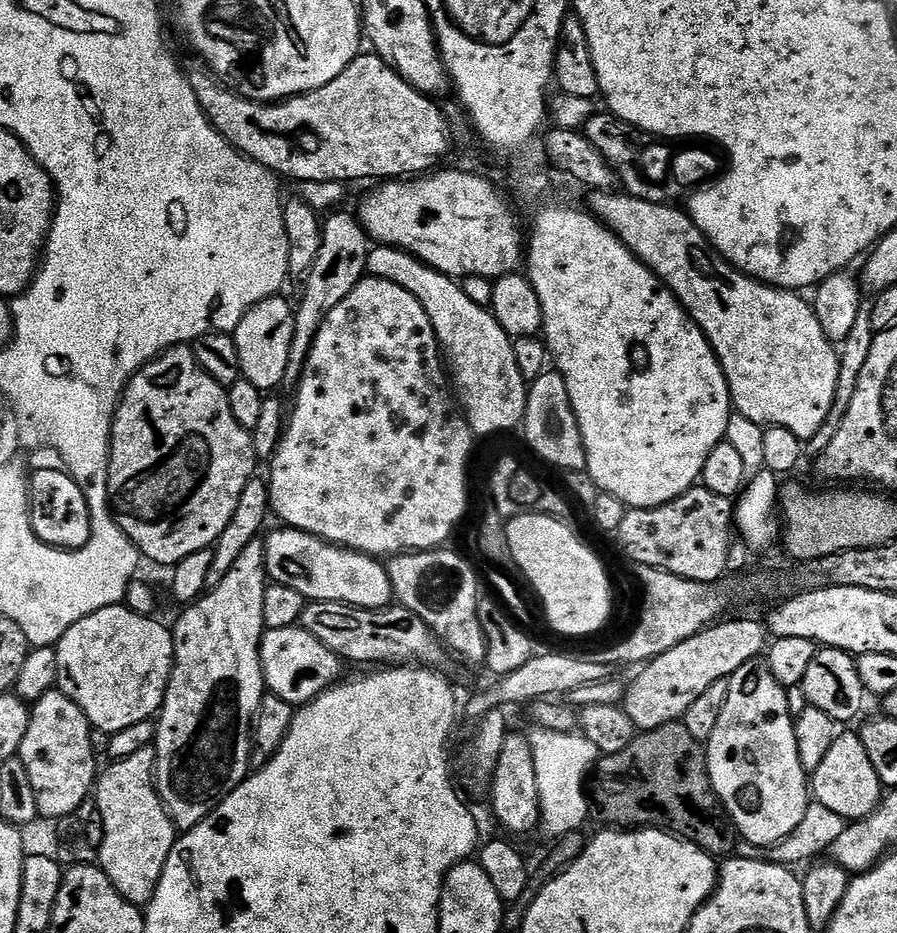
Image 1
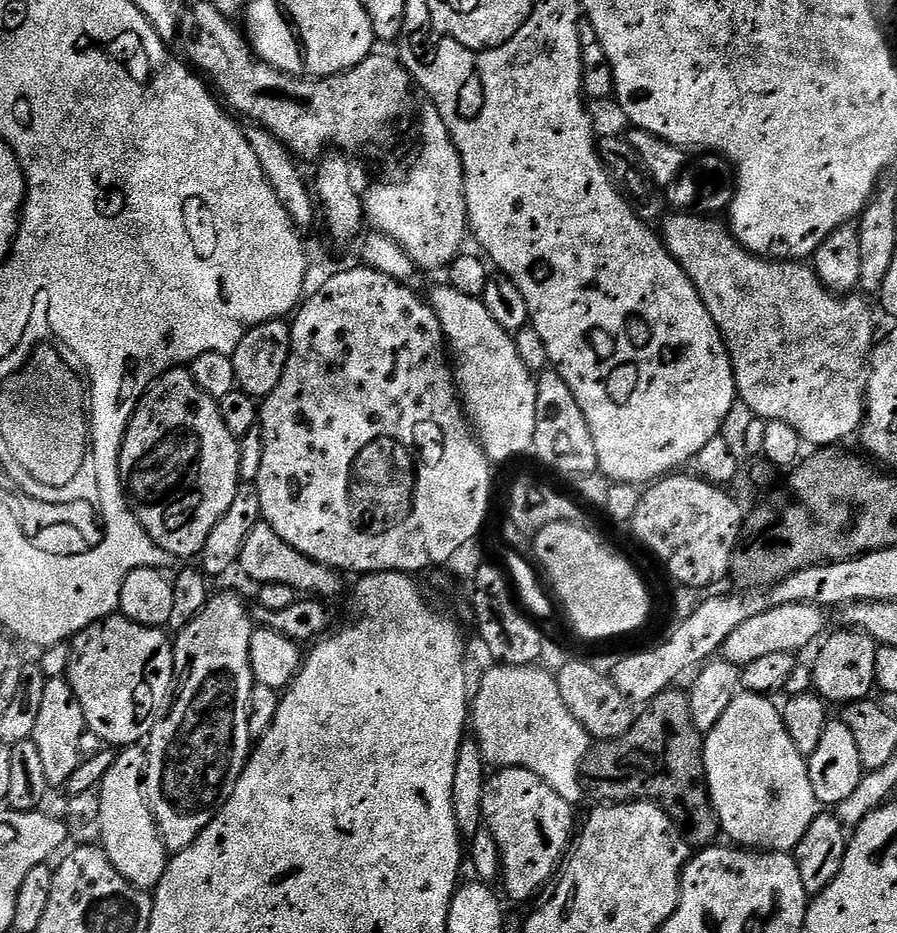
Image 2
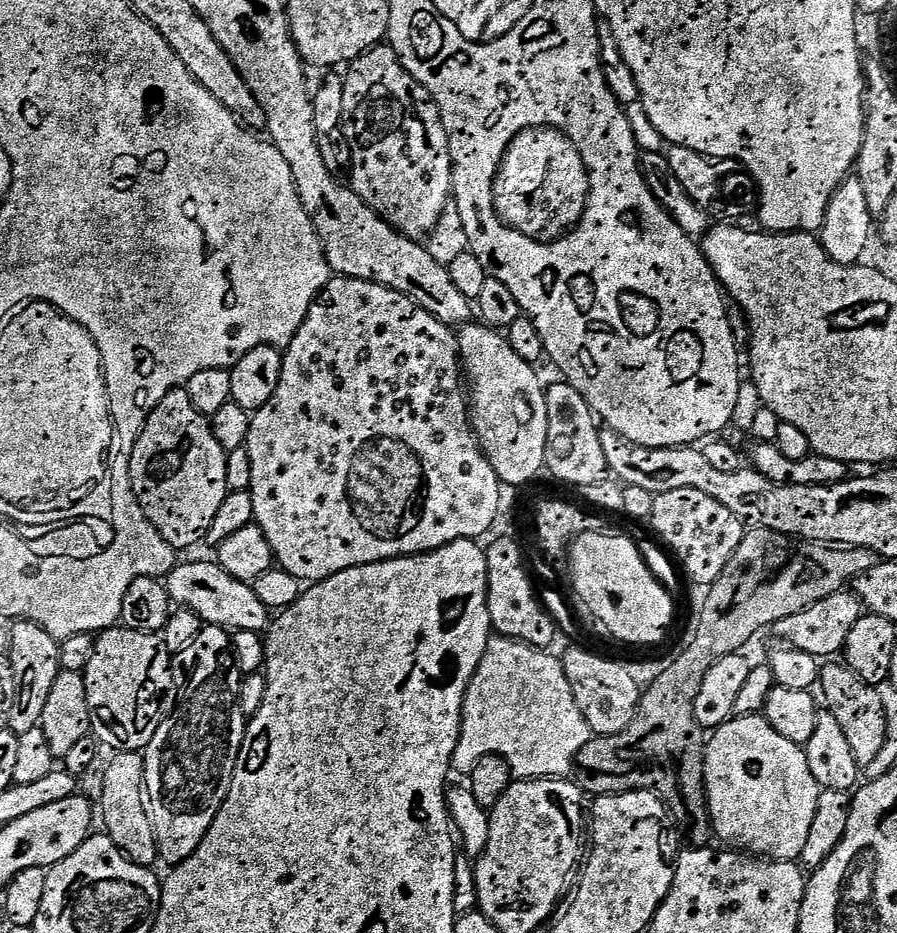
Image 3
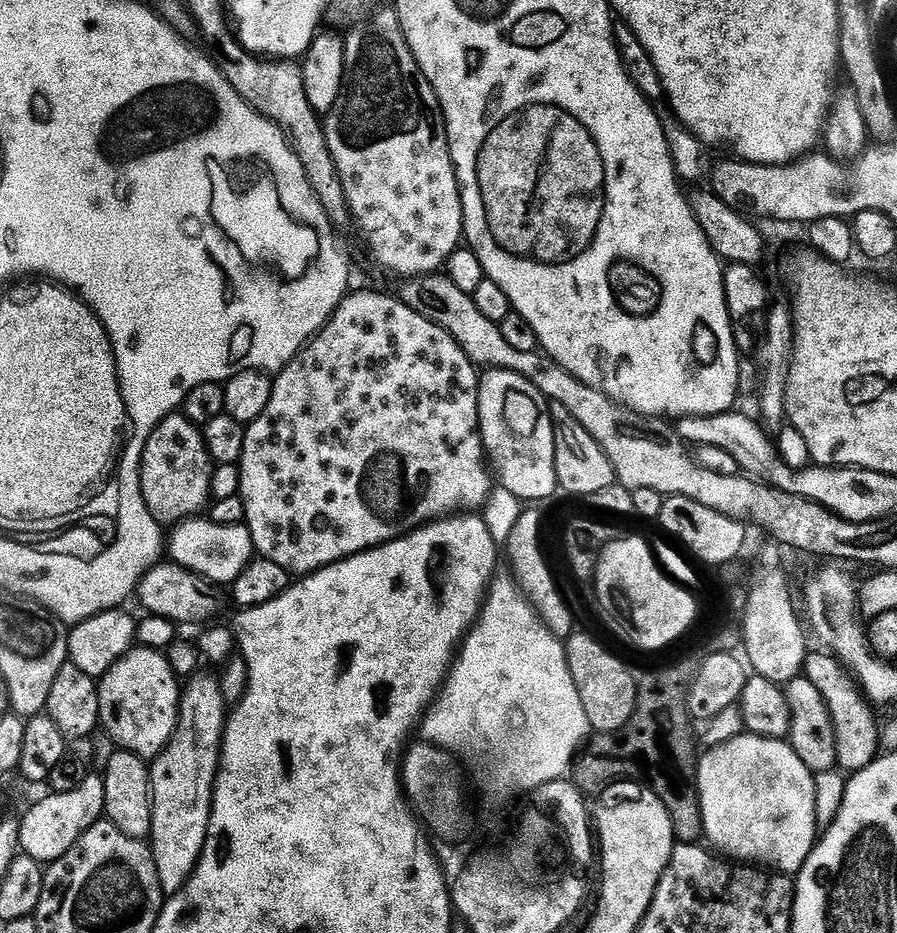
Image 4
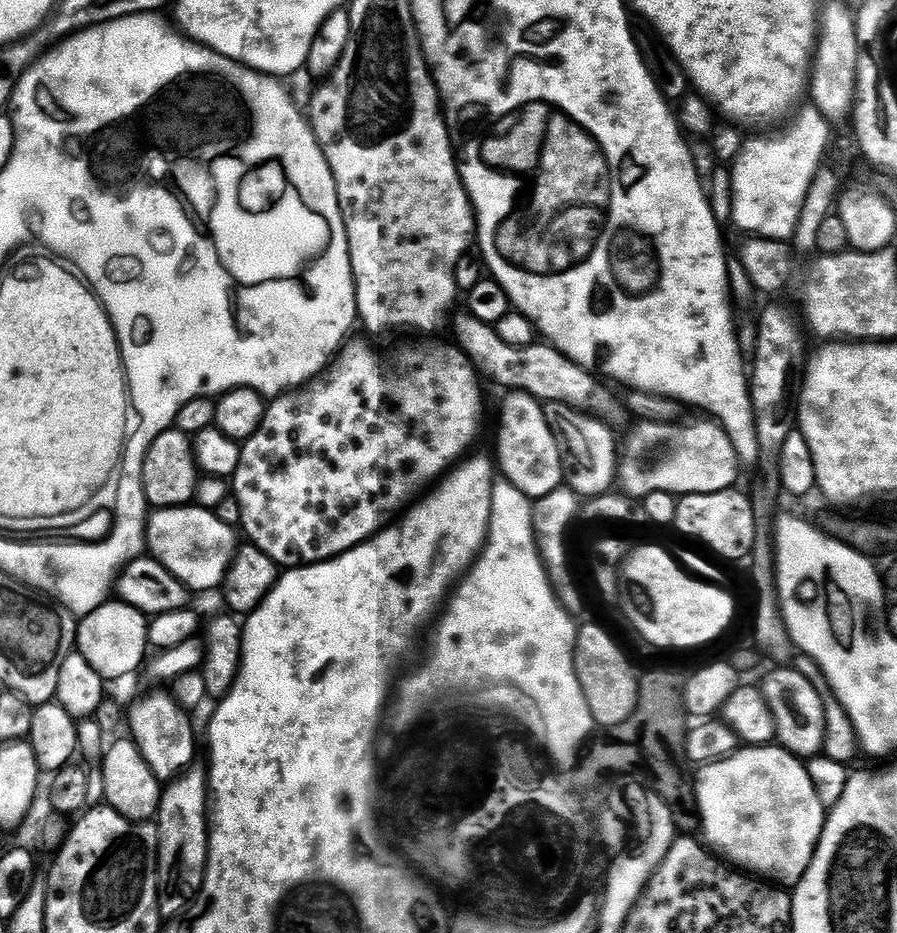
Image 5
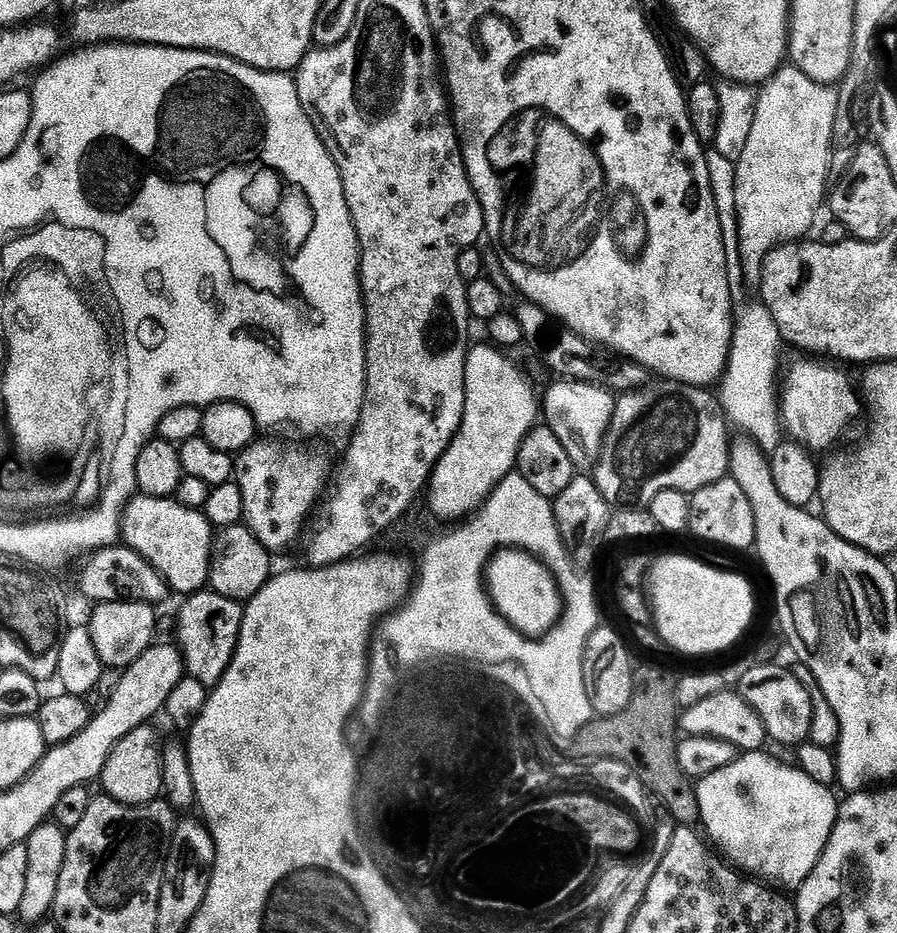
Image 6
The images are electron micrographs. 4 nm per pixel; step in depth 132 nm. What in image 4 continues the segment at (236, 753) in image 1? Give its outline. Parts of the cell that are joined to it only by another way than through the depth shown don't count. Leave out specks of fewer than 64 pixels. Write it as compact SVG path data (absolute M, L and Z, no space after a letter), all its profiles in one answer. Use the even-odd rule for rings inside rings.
M196 674L187 681L180 697L180 724L171 743L161 756L151 761L152 774L152 831L150 847L158 870L158 882L165 897L175 896L188 884L196 870L196 864L204 853L208 823L212 817L212 794L216 790L216 776L220 773L220 751L224 748L224 726L230 715L215 675Z

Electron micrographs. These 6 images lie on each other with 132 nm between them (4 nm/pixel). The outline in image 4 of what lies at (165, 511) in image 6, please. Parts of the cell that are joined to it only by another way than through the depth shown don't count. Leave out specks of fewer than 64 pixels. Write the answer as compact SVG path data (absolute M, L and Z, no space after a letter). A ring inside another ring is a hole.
M193 518L175 525L171 532L166 540L166 552L171 563L204 577L216 586L233 584L238 574L242 574L254 559L252 535L245 523L218 526L211 518Z

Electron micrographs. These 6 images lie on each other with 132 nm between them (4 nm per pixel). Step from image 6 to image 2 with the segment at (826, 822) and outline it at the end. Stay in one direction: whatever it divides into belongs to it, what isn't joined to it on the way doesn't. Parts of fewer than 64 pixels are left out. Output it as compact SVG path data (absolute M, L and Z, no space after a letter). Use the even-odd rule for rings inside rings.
M744 692L736 695L734 702L730 702L726 714L722 714L720 721L712 727L712 731L707 733L704 740L704 779L707 781L708 795L712 797L712 807L716 810L716 819L720 821L723 835L725 837L728 835L732 839L729 841L733 845L745 850L791 853L798 846L798 842L802 842L802 834L806 834L806 830L810 830L810 822L814 822L814 818L818 814L818 805L814 794L814 786L810 786L808 761L794 746L794 742L784 725L781 709L777 705L775 708L770 701L771 699L768 696L758 696L755 692Z

